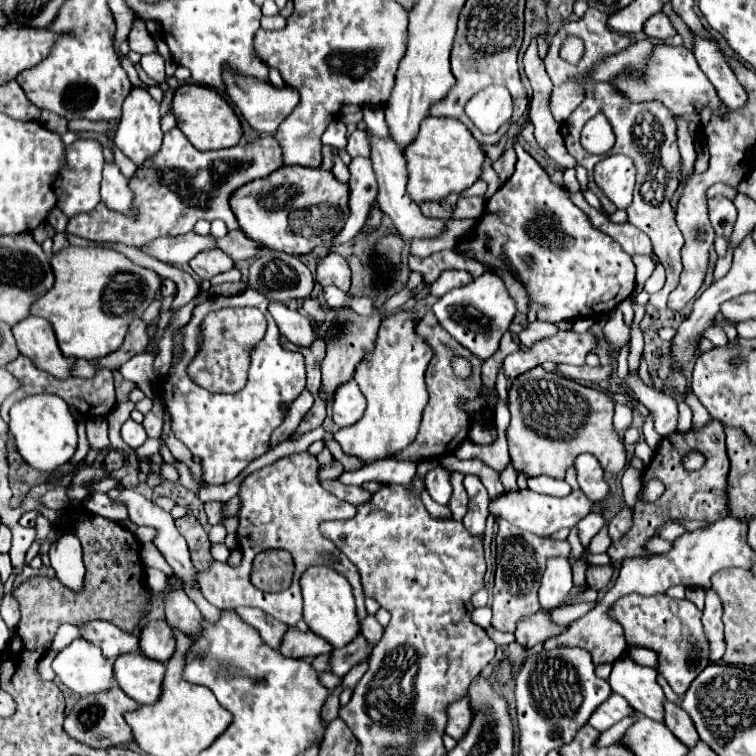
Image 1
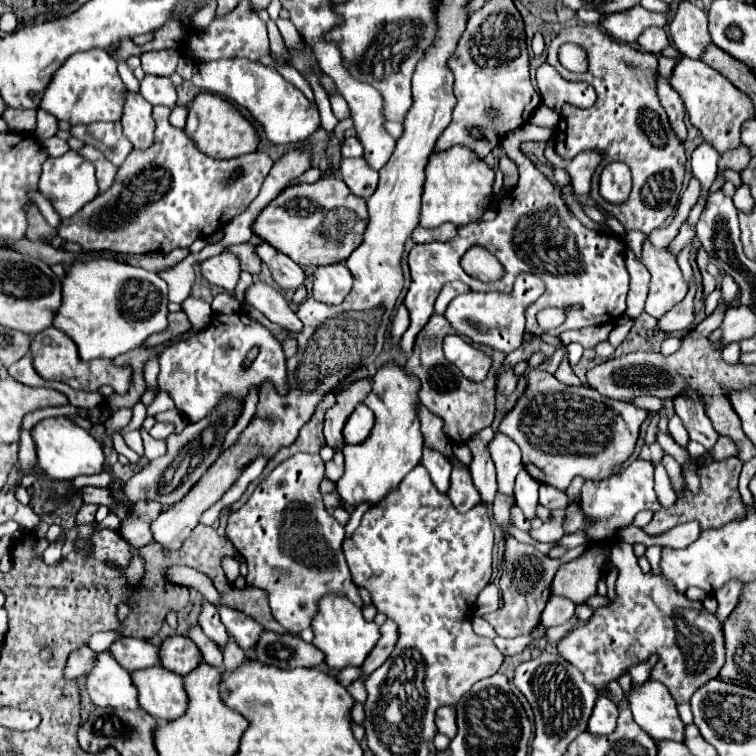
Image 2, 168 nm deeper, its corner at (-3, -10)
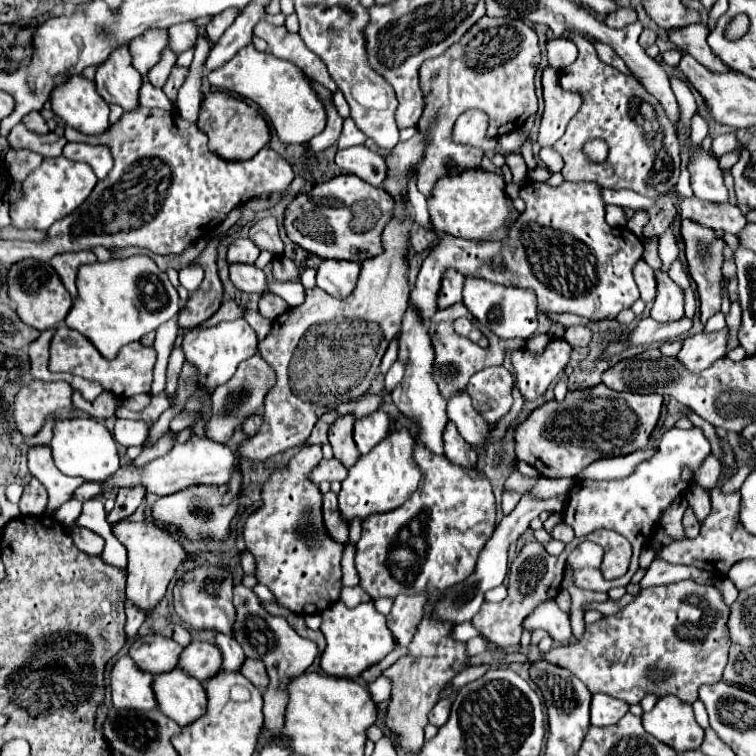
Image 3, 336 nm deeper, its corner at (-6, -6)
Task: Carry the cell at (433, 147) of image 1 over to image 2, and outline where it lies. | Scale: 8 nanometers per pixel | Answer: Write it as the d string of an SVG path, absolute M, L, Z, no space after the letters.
M451 146L443 152L433 152L425 168L425 190L419 224L423 228L435 228L443 222L465 226L475 222L487 208L495 172L467 146Z

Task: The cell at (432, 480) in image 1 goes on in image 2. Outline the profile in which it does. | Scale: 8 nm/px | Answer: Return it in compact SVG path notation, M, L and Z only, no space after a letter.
M425 448L421 464L427 468L427 472L429 472L435 488L439 492L447 494L447 488L451 488L451 480L449 480L451 478L451 464L449 464L449 460L443 454L431 452L429 448Z

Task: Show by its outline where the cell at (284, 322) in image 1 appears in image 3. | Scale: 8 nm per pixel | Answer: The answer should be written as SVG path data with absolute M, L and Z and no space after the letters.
M230 264L230 280L242 292L266 292L266 276L254 264Z

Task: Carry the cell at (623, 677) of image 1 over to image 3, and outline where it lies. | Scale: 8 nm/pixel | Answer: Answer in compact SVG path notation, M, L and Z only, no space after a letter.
M664 696L656 702L654 710L642 716L646 732L676 752L698 750L704 740L704 730L694 720L692 706L676 696Z

